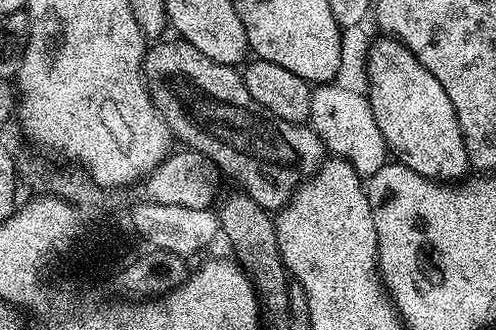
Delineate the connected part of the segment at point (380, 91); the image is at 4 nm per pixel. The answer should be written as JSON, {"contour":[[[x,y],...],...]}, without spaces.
{"contour":[[[373,39],[368,54],[366,95],[389,153],[395,159],[397,156],[403,167],[437,182],[459,181],[465,175],[463,172],[469,171],[462,130],[454,106],[450,98],[446,98],[446,90],[442,90],[442,82],[418,62],[416,55],[401,40]]]}

